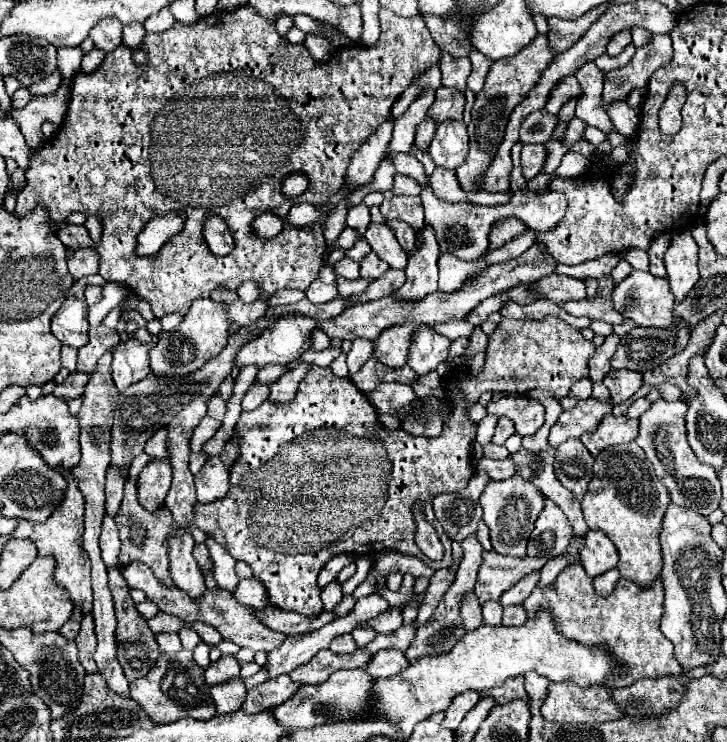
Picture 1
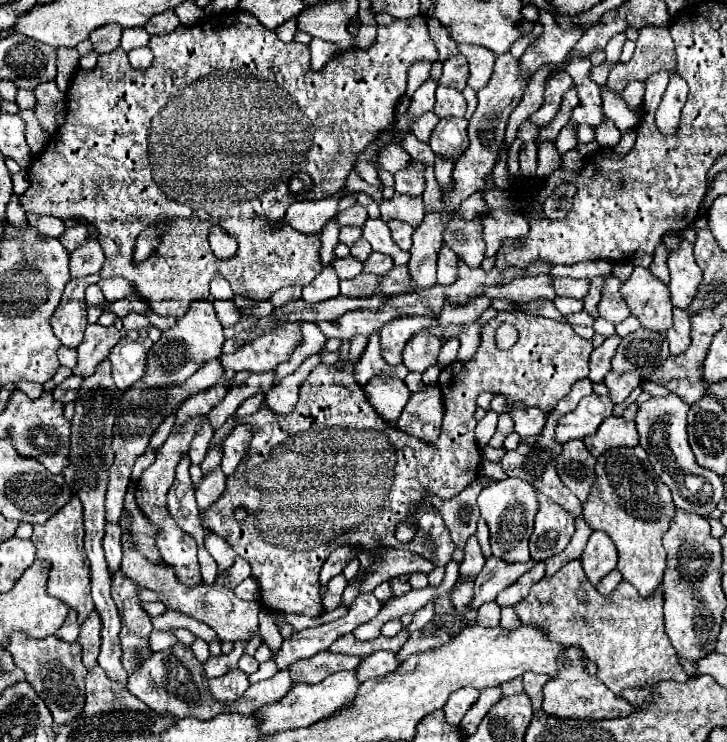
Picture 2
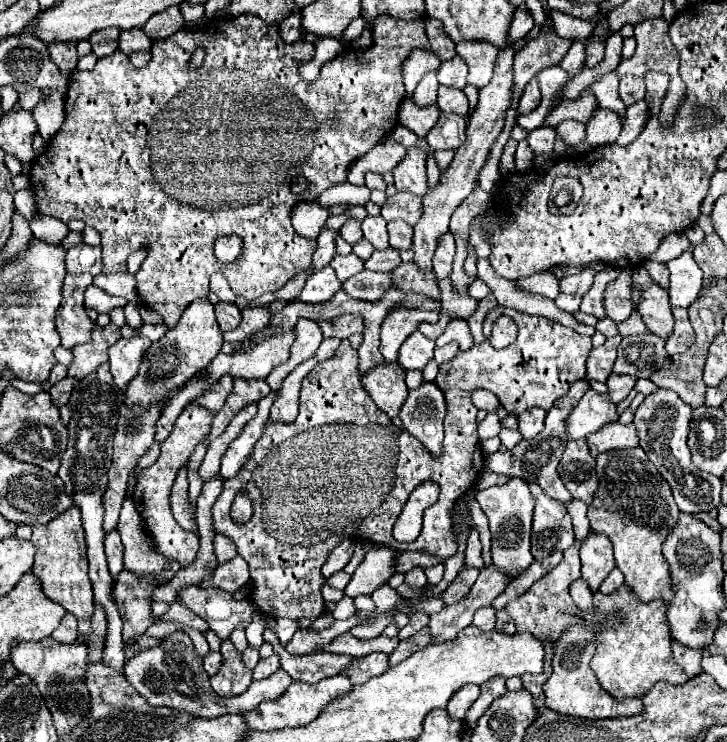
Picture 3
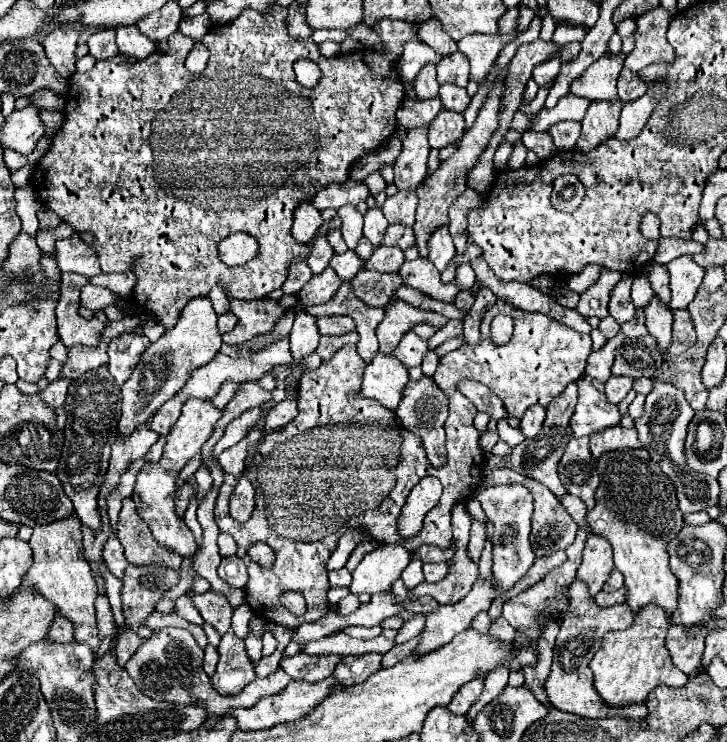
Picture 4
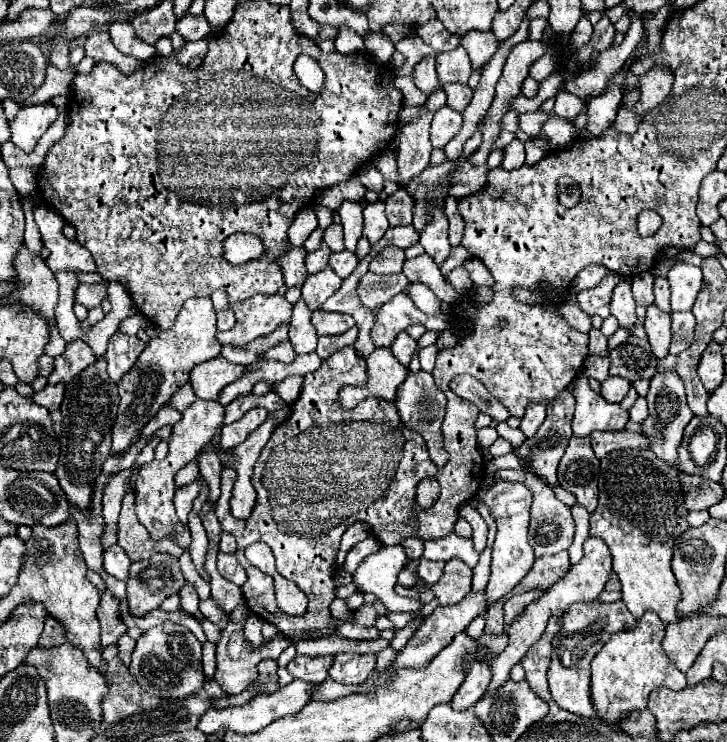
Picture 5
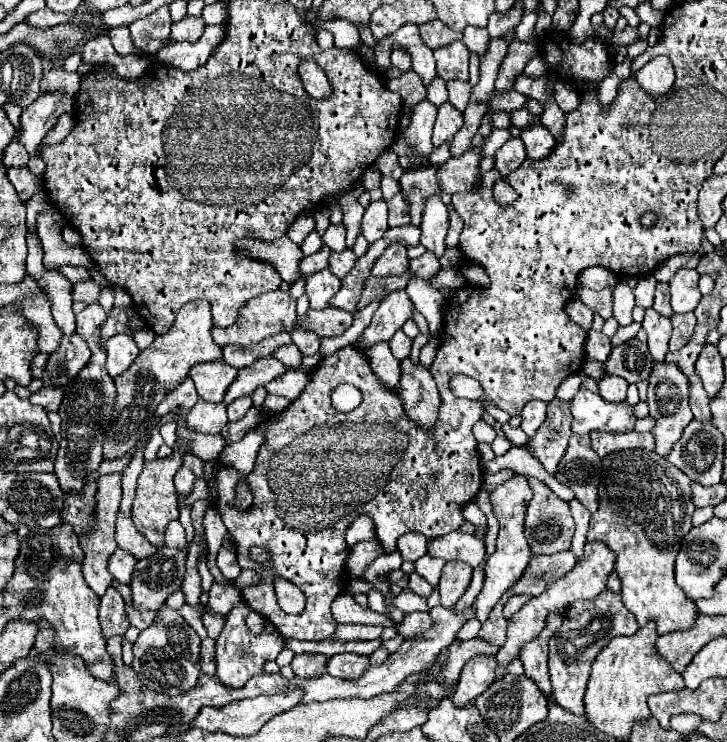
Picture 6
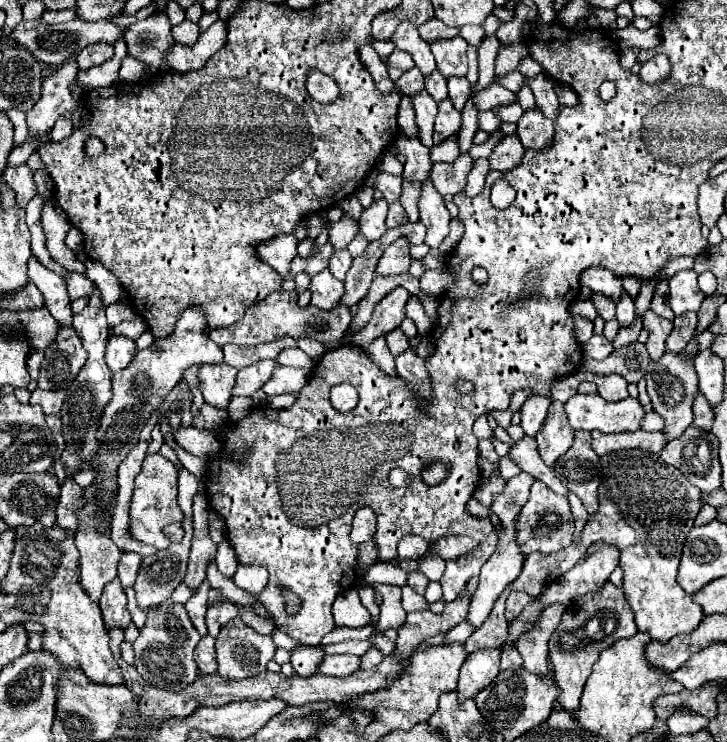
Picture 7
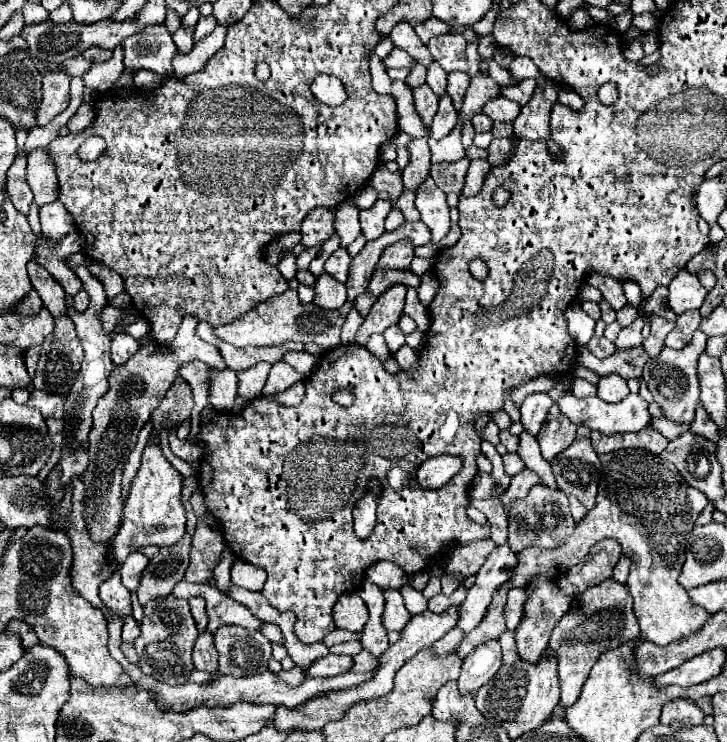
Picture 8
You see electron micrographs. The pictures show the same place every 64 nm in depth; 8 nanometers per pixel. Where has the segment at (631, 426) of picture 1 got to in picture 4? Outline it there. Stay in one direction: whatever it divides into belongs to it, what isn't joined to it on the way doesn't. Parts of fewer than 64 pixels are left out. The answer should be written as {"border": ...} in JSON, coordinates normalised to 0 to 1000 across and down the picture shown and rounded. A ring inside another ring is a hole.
{"border":[[[847,574],[828,582],[817,582],[812,588],[812,606],[817,617],[825,617],[831,609],[856,606],[856,604],[883,604],[875,577],[861,580],[856,574]]]}

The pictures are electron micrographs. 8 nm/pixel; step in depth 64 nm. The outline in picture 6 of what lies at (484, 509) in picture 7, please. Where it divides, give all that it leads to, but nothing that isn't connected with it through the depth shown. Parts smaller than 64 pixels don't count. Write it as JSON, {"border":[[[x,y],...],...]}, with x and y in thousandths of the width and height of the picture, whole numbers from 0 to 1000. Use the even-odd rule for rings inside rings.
{"border":[[[646,677],[646,679],[641,679],[638,682],[638,687],[635,687],[635,693],[638,693],[638,698],[644,701],[644,704],[649,704],[652,709],[657,709],[657,712],[669,712],[669,695],[666,695],[666,690],[655,682],[655,677]]]}

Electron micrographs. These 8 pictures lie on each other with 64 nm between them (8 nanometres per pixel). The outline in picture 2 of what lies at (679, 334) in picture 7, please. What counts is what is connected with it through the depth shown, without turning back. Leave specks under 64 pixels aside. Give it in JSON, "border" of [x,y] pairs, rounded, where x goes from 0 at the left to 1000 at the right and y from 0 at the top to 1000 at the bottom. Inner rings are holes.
{"border":[[[927,415],[927,439],[916,447],[922,461],[922,477],[935,477],[946,469],[952,450],[949,450],[949,426],[944,418]]]}

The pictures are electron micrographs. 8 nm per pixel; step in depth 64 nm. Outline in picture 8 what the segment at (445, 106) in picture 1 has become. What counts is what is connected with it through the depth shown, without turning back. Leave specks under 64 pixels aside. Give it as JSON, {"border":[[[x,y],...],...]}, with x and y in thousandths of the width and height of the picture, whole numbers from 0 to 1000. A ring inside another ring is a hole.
{"border":[[[619,97],[616,100],[616,129],[622,132],[627,148],[635,146],[635,135],[638,135],[644,111],[646,111],[646,102],[641,97]]]}

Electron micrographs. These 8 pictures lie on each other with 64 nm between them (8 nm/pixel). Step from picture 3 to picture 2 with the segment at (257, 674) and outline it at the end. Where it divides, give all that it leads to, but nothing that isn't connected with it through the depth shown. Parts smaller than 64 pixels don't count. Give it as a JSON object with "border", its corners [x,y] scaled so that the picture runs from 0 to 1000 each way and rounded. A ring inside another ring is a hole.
{"border":[[[371,887],[369,892],[360,892],[358,895],[358,900],[349,906],[349,908],[344,908],[344,919],[349,922],[349,919],[358,919],[358,916],[366,916],[366,914],[371,914],[374,908],[380,908],[382,906],[382,900],[380,900],[380,895],[377,895],[377,889]]]}

